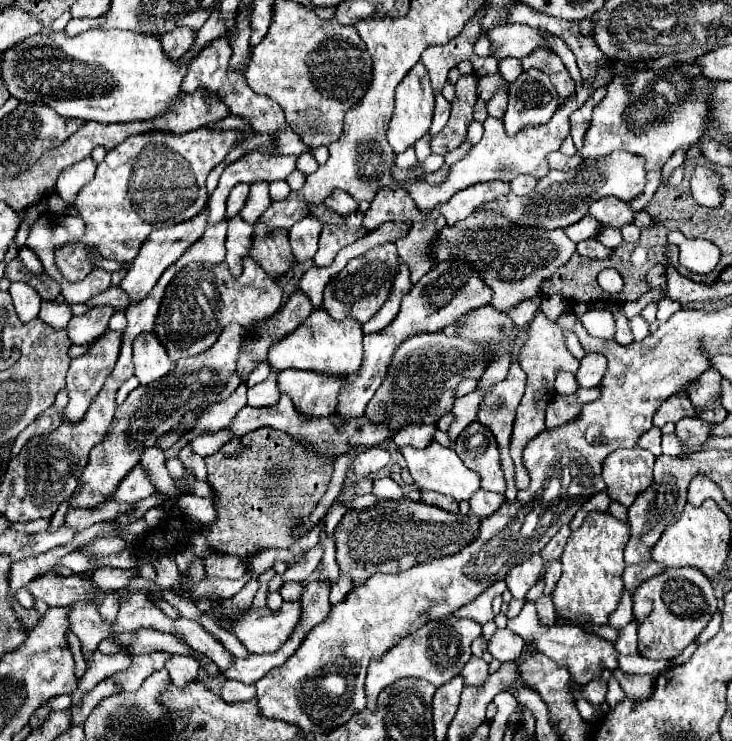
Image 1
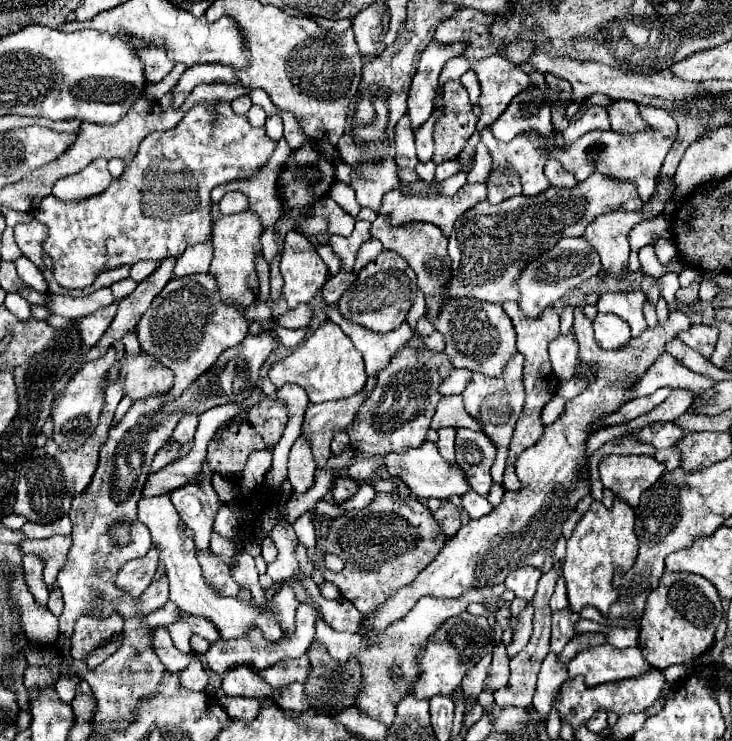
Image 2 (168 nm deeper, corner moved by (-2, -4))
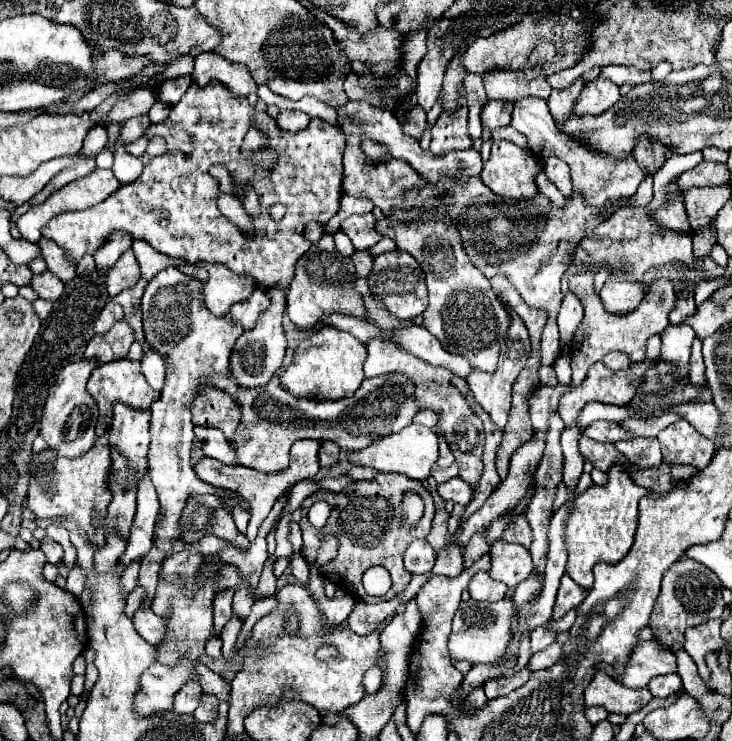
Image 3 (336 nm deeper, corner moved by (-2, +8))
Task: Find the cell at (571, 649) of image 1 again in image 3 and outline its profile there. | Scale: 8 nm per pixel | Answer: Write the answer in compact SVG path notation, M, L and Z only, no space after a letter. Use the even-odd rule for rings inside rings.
M649 640L639 642L633 648L625 666L625 672L617 672L611 664L599 664L597 668L605 674L611 674L615 680L629 688L643 688L649 684L651 678L659 674L677 672L677 658L671 650L659 648L653 640Z

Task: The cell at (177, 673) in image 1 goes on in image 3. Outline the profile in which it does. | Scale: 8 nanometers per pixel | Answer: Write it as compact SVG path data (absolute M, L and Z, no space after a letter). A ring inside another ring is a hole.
M137 610L133 616L135 630L143 640L147 640L151 646L159 646L165 640L167 634L167 624L161 616L153 614L151 610Z

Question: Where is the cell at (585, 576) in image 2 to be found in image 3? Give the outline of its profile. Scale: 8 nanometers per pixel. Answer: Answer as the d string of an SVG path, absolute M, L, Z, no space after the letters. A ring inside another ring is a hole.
M615 466L609 470L609 482L605 486L593 484L587 492L577 496L573 514L567 520L565 542L567 542L567 574L585 590L593 586L593 566L597 562L619 562L633 544L637 528L637 504L647 490L633 484L631 476L623 468Z

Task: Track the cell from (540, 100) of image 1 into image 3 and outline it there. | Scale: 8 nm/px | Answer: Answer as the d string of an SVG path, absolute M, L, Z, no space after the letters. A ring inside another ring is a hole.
M489 100L483 110L481 110L481 122L487 128L499 128L499 126L507 126L511 122L511 112L513 112L515 102L507 102L507 100Z

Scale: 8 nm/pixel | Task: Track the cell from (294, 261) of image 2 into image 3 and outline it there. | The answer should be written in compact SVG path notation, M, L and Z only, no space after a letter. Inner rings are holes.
M323 236L319 240L319 244L315 244L315 256L313 256L313 250L309 250L307 256L303 256L295 264L295 278L293 278L293 282L289 286L289 294L287 294L287 314L289 314L291 322L297 328L307 330L313 326L321 326L321 316L331 314L331 312L365 318L367 310L363 306L363 300L353 290L353 282L357 280L353 262L351 262L351 258L345 258L335 250L333 236ZM307 256L311 256L311 262L315 262L315 272L311 276L303 262L303 260L307 260Z

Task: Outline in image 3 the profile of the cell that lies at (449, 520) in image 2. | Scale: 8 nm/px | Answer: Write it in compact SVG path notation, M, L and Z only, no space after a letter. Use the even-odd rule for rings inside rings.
M437 510L435 518L433 518L433 528L427 536L427 542L435 548L435 552L439 552L441 548L447 546L449 536L447 536L447 522L449 522L449 512L447 510Z

